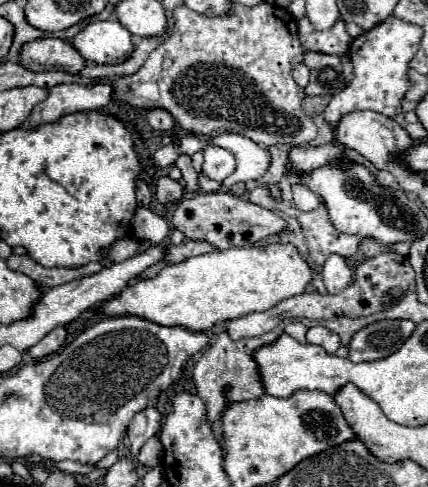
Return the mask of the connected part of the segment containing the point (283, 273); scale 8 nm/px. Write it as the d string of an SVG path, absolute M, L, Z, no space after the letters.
M268 244L264 248L228 248L224 252L212 250L208 254L188 258L180 264L172 264L152 280L140 280L136 286L124 288L120 294L116 294L110 302L104 304L104 314L106 316L132 314L162 326L184 326L186 330L206 332L218 322L242 318L250 312L266 312L278 302L302 294L310 282L312 282L312 268L292 244Z

